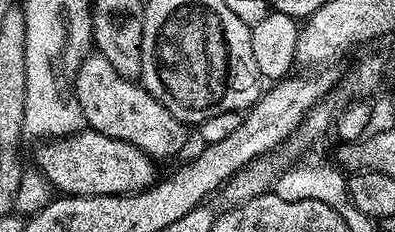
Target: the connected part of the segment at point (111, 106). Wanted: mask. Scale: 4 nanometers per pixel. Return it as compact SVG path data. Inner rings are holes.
M97 52L87 53L72 74L74 95L82 109L85 125L104 136L124 140L143 150L149 158L161 160L178 154L186 146L187 127L164 108L137 81L120 76L108 60Z

